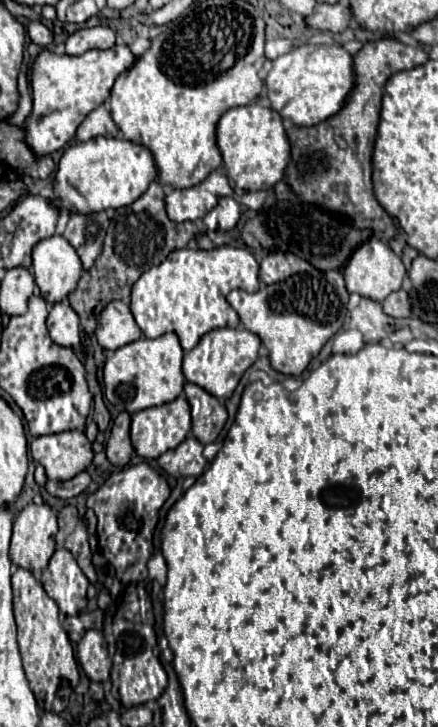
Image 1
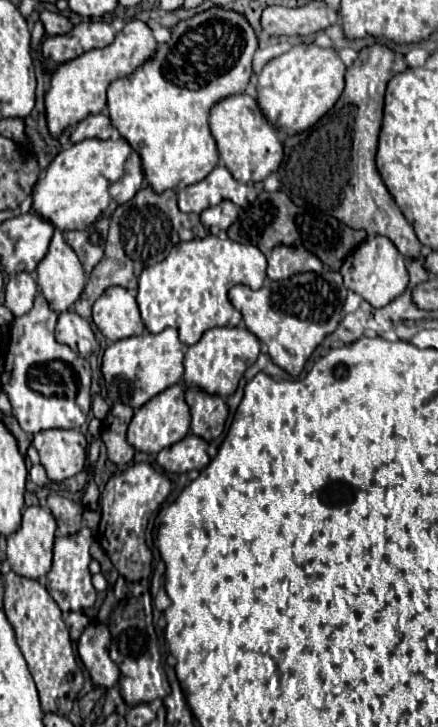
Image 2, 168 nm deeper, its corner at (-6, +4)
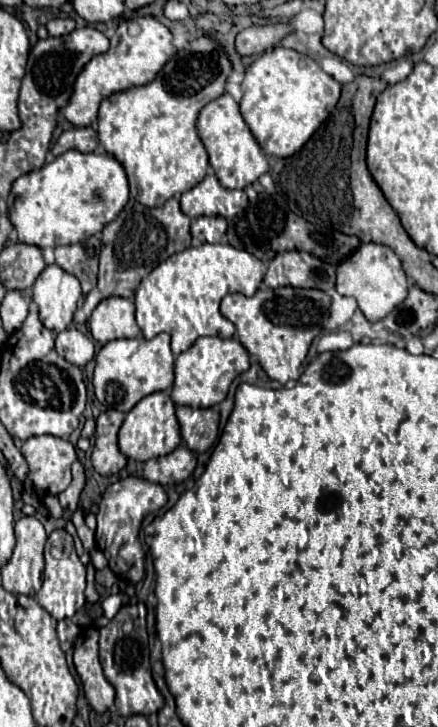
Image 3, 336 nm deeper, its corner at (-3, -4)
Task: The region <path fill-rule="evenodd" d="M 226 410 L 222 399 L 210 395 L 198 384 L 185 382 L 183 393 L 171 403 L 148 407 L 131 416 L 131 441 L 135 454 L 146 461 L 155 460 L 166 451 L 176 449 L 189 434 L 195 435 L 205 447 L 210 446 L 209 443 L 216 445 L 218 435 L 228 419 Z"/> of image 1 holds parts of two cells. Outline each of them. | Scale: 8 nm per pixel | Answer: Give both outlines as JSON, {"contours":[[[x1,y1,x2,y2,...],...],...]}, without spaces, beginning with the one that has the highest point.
{"contours":[[[185,382,183,393,186,394,191,410,191,434,205,447,210,446,209,443,216,445,218,435,228,419,224,401,190,382]],[[181,393,171,401,171,403,163,403,157,407,148,407,137,411,131,416,131,441,135,449,135,454,146,461,157,459,160,455,176,449,186,436,191,434,192,417,191,410,186,394]]]}

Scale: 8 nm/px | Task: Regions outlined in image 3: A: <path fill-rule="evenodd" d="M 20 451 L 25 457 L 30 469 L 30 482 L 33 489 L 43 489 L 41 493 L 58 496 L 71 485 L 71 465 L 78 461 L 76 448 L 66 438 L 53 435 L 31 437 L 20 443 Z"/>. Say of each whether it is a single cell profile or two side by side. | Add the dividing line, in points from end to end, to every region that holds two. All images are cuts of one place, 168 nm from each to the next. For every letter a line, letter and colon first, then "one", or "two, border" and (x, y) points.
A: one

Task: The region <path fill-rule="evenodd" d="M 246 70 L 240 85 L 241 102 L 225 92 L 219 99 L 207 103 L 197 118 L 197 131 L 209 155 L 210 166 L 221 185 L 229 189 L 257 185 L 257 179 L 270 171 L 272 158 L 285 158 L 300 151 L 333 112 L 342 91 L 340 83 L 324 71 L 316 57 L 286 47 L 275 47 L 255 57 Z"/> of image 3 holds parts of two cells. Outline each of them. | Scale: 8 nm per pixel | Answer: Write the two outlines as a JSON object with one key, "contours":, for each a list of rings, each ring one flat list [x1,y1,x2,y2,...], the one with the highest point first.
{"contours":[[[275,47,255,57,246,70,240,85,241,115,262,151,273,159,300,151,333,112,342,91,316,57,286,47]],[[229,93,210,101,201,109,197,118,197,131,207,154,210,166,217,173,219,182,229,189,246,189,270,171,272,158,262,151,249,126,241,115,240,105]]]}

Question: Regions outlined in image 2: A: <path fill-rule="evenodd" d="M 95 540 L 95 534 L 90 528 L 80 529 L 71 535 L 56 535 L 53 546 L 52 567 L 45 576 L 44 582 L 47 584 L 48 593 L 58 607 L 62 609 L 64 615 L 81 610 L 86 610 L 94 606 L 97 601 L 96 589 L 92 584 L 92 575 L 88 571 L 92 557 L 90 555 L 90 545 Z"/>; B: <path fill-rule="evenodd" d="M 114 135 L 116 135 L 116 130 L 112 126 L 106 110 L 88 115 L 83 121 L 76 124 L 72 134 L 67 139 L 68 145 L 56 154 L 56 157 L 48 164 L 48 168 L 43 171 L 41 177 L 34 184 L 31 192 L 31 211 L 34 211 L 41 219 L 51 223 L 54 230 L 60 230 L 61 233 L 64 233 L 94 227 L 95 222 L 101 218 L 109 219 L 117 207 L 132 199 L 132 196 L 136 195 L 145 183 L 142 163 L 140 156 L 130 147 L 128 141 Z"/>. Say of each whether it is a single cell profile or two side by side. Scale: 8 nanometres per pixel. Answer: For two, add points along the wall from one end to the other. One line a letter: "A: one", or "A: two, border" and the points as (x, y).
A: one
B: two, border (114, 136), (105, 139), (88, 137), (68, 144)

